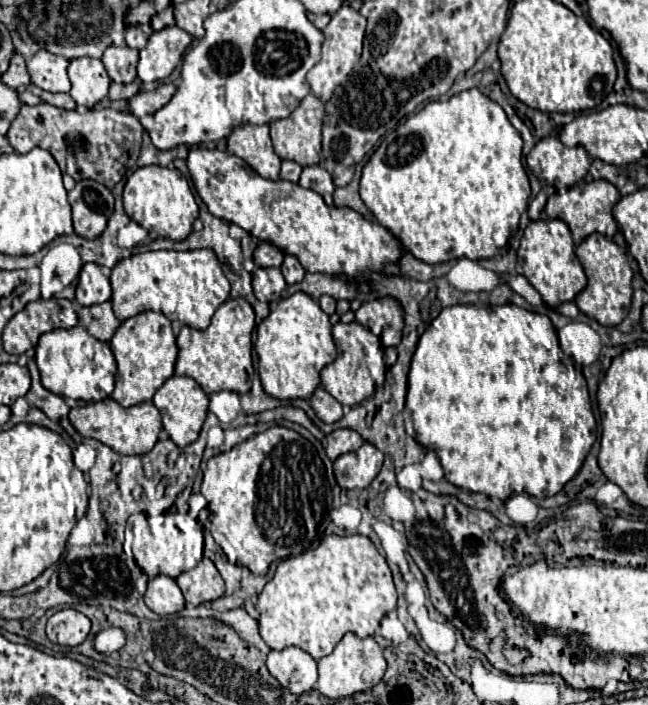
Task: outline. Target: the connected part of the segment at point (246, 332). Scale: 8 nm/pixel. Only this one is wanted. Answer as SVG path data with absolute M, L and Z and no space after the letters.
M238 297L228 299L218 307L212 317L208 329L192 329L182 327L176 337L178 343L178 359L176 359L176 375L192 377L208 395L228 389L234 393L250 391L248 371L252 371L252 331L254 331L254 309L252 305Z

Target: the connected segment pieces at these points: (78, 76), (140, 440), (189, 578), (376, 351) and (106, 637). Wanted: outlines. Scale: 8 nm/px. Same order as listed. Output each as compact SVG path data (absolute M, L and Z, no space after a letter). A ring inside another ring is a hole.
M90 57L72 59L68 75L72 81L70 95L78 105L92 109L96 103L108 97L110 77L100 59L90 59Z
M112 397L84 407L74 407L70 411L70 423L82 437L98 439L120 455L146 455L156 445L158 433L162 431L162 417L154 403L140 403L126 409Z
M202 559L198 567L176 577L176 583L190 605L202 605L224 595L224 581L210 559Z
M342 321L336 323L332 329L332 335L334 335L334 343L338 347L338 357L334 363L330 363L322 369L322 373L320 373L322 385L336 401L352 407L352 405L358 405L358 403L370 399L374 395L375 381L380 383L384 379L386 373L383 359L384 347L378 336L356 321L354 323L342 323ZM364 357L366 357L366 361L364 361ZM366 363L368 363L368 367L366 367ZM370 373L374 379L370 377Z
M120 627L102 629L94 639L94 649L104 655L112 655L112 653L120 651L124 645L126 645L126 633Z

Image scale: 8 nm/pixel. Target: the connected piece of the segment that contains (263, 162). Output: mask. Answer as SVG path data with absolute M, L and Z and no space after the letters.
M242 125L228 137L228 151L244 159L260 177L278 181L282 159L274 153L268 125Z

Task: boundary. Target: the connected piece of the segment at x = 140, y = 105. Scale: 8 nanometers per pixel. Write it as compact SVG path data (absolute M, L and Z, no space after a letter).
M160 85L158 89L150 93L142 91L134 95L134 99L128 99L128 111L136 117L142 117L146 113L156 113L160 107L164 107L172 99L174 91L176 91L174 85Z

